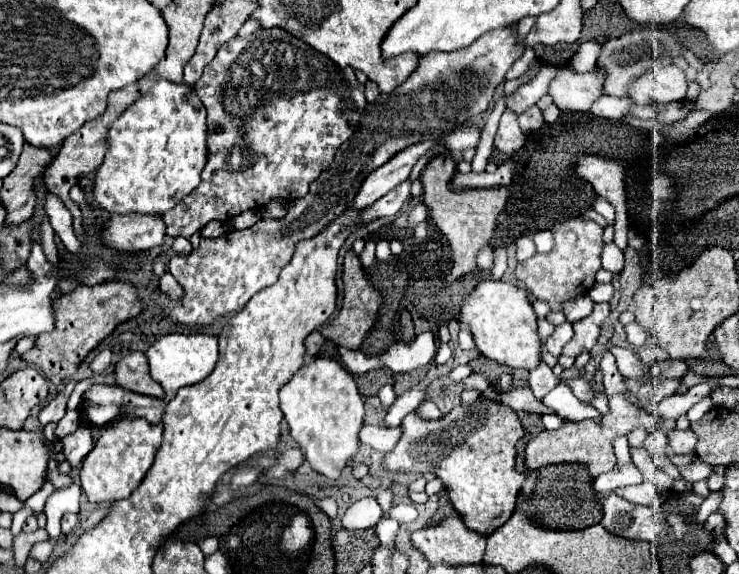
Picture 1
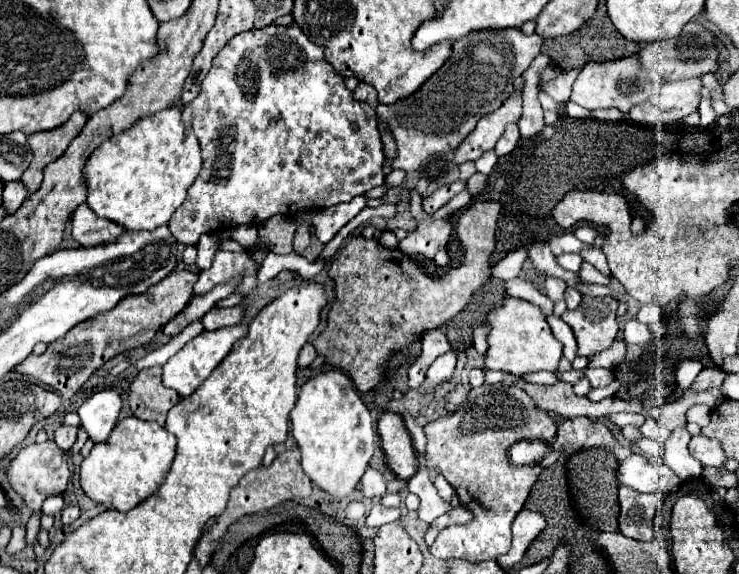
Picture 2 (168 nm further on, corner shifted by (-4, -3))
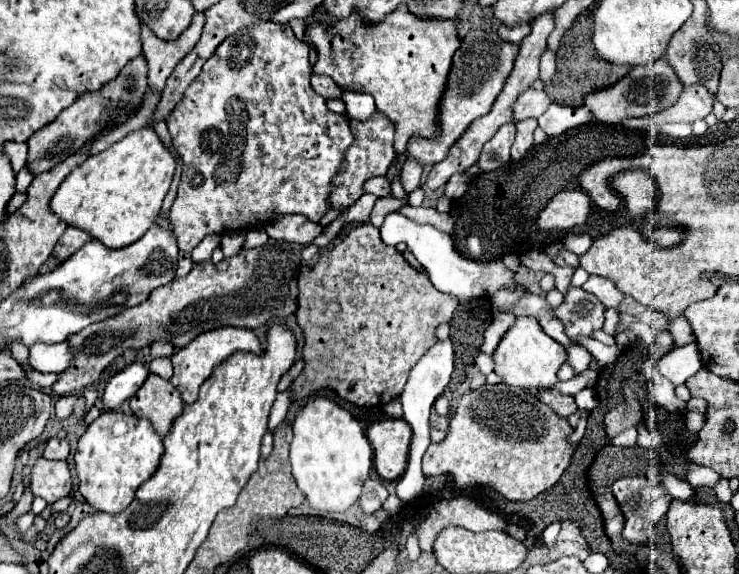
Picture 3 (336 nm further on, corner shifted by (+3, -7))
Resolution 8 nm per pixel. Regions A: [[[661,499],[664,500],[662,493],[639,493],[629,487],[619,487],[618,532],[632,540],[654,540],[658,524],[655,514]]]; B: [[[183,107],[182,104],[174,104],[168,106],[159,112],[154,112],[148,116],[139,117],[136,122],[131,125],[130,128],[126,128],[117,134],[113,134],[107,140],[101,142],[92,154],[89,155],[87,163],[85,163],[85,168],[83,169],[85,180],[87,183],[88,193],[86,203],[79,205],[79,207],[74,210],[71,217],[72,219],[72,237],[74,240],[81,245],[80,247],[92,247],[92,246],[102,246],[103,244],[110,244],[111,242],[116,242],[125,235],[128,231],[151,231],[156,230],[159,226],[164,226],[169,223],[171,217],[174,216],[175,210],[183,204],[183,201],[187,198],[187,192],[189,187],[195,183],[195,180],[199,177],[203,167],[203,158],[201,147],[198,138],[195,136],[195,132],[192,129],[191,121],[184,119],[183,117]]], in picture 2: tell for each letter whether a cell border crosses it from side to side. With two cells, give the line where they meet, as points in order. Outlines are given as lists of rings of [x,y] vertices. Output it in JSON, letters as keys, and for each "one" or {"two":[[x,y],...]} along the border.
{"A":"one","B":{"two":[[86,203],[100,217],[112,219],[128,230]]}}

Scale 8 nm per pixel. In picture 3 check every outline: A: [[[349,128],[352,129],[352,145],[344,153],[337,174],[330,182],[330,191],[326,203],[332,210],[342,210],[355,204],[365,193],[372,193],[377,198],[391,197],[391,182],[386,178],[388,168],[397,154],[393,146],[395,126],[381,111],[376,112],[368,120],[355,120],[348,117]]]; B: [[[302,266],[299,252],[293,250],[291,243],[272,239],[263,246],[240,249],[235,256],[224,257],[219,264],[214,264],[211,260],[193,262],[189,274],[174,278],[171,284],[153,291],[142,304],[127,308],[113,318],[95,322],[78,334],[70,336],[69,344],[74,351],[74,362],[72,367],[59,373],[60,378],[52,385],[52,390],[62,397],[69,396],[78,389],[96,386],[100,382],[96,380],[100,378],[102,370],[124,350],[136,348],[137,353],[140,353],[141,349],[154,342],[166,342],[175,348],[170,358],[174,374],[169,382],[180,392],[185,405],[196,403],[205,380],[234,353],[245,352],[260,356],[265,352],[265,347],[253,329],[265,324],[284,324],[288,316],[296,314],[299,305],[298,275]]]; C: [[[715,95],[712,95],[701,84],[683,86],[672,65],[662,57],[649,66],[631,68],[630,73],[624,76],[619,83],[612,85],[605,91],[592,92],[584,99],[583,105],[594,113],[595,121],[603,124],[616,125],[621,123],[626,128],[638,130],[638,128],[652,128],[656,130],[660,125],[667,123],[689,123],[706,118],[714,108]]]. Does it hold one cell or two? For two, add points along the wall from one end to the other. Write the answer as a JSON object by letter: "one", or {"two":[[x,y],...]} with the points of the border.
{"A":{"two":[[384,177],[372,177],[364,185],[365,192]]},"B":{"two":[[252,329],[233,325],[216,327],[198,334],[182,347],[175,349]]},"C":{"two":[[685,87],[678,99],[666,110],[650,116],[624,118],[620,122]]}}

